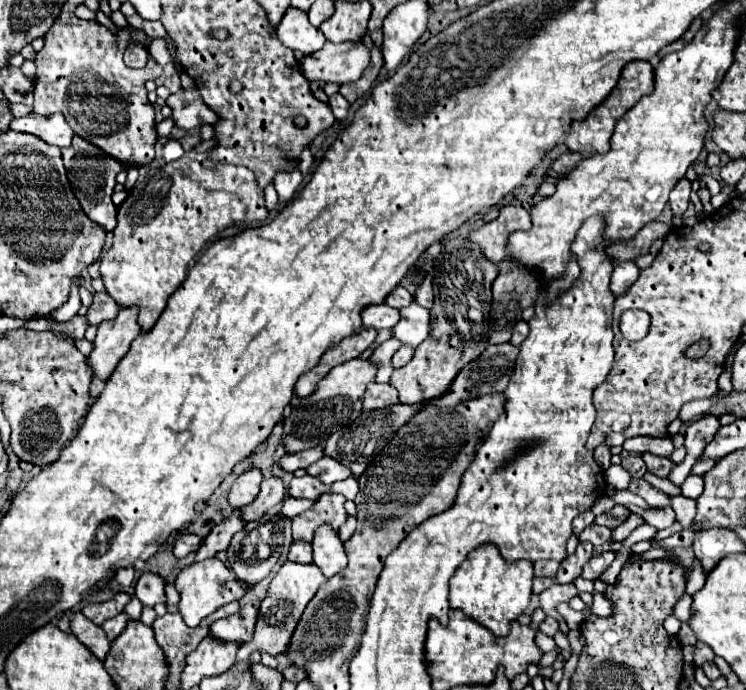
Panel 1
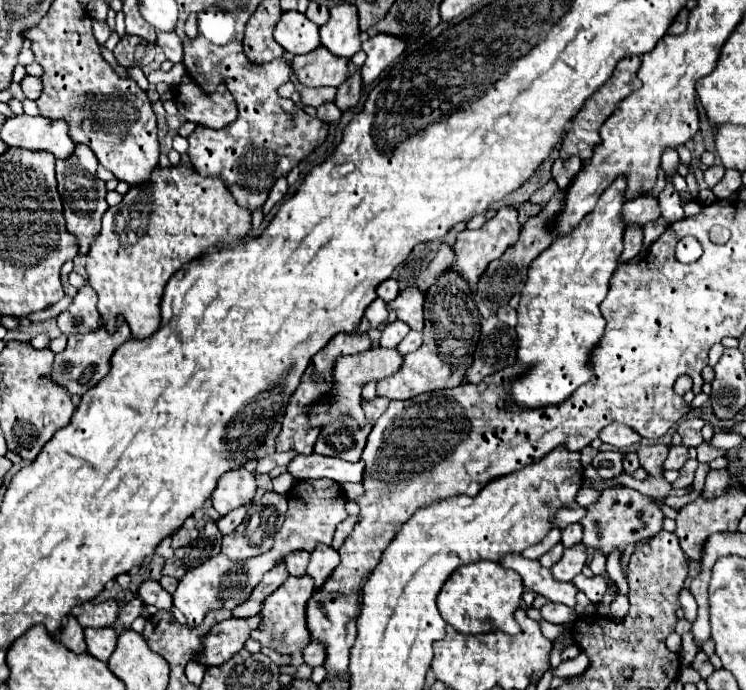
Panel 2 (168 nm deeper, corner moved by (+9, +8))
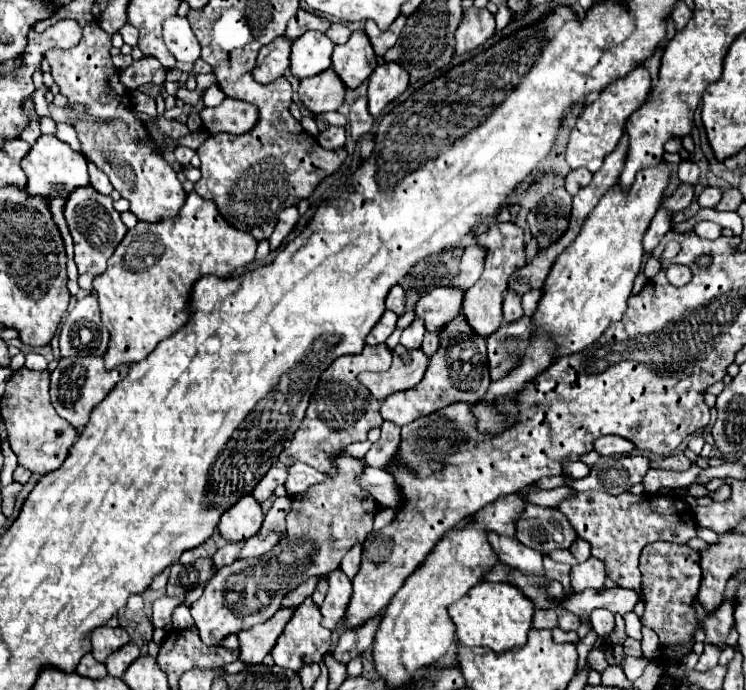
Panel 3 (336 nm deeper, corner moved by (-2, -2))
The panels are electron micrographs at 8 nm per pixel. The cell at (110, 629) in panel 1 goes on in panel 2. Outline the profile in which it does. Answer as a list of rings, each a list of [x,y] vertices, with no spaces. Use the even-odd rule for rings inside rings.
[[[135,597],[135,599],[131,599],[129,603],[121,605],[115,623],[121,625],[121,627],[129,627],[129,625],[139,617],[139,613],[141,613],[141,605],[143,605],[143,601],[141,601],[139,597]]]

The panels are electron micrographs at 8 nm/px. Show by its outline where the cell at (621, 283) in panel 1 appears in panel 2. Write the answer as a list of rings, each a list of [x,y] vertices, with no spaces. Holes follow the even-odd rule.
[[[629,225],[623,237],[623,253],[617,259],[619,265],[629,263],[635,255],[639,255],[641,247],[643,247],[643,229],[639,225]]]

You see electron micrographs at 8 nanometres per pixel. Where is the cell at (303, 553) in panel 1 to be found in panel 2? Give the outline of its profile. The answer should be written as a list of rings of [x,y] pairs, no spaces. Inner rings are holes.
[[[299,549],[297,553],[291,551],[285,557],[285,565],[287,565],[287,571],[291,575],[303,575],[305,569],[307,569],[307,563],[309,563],[309,553],[303,551],[303,549]]]

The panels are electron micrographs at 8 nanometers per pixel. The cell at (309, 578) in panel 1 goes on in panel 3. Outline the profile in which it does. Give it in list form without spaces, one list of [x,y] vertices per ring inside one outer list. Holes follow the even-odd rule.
[[[308,597],[302,605],[296,607],[292,619],[288,621],[284,633],[278,637],[274,649],[272,649],[272,657],[276,661],[276,665],[284,667],[284,669],[292,669],[292,671],[300,671],[304,665],[310,663],[320,663],[322,657],[330,651],[330,631],[324,631],[320,627],[320,609],[314,605],[314,601]]]

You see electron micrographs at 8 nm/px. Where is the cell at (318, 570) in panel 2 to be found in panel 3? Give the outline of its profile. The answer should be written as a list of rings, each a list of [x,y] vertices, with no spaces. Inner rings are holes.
[[[340,569],[332,571],[332,575],[328,575],[328,583],[330,583],[330,591],[320,607],[320,613],[322,613],[322,627],[334,631],[336,625],[342,621],[346,607],[350,603],[352,583]]]

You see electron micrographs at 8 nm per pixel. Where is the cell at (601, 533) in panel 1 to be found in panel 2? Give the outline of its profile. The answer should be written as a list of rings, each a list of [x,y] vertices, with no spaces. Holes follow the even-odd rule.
[[[573,523],[573,525],[567,525],[567,527],[563,529],[563,539],[561,539],[561,543],[563,543],[565,547],[571,547],[571,545],[579,543],[581,539],[583,539],[583,525],[581,525],[581,523]]]

